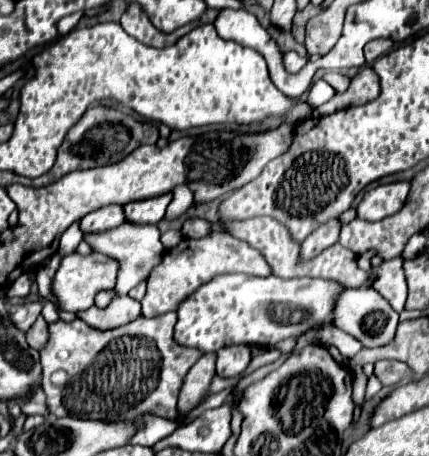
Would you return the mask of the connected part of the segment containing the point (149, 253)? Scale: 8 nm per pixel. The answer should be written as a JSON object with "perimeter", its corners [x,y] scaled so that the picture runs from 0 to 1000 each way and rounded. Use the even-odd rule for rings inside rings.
{"perimeter":[[[289,487],[261,504],[242,504],[242,509],[219,509],[219,513],[196,513],[196,526],[210,535],[210,544],[219,553],[238,553],[252,557],[261,566],[275,566],[275,575],[284,575],[284,592],[275,601],[275,618],[270,618],[270,645],[289,649],[298,645],[326,614],[336,614],[350,592],[373,575],[378,557],[382,557],[382,539],[373,531],[373,509],[359,491],[308,491],[308,487]]]}

